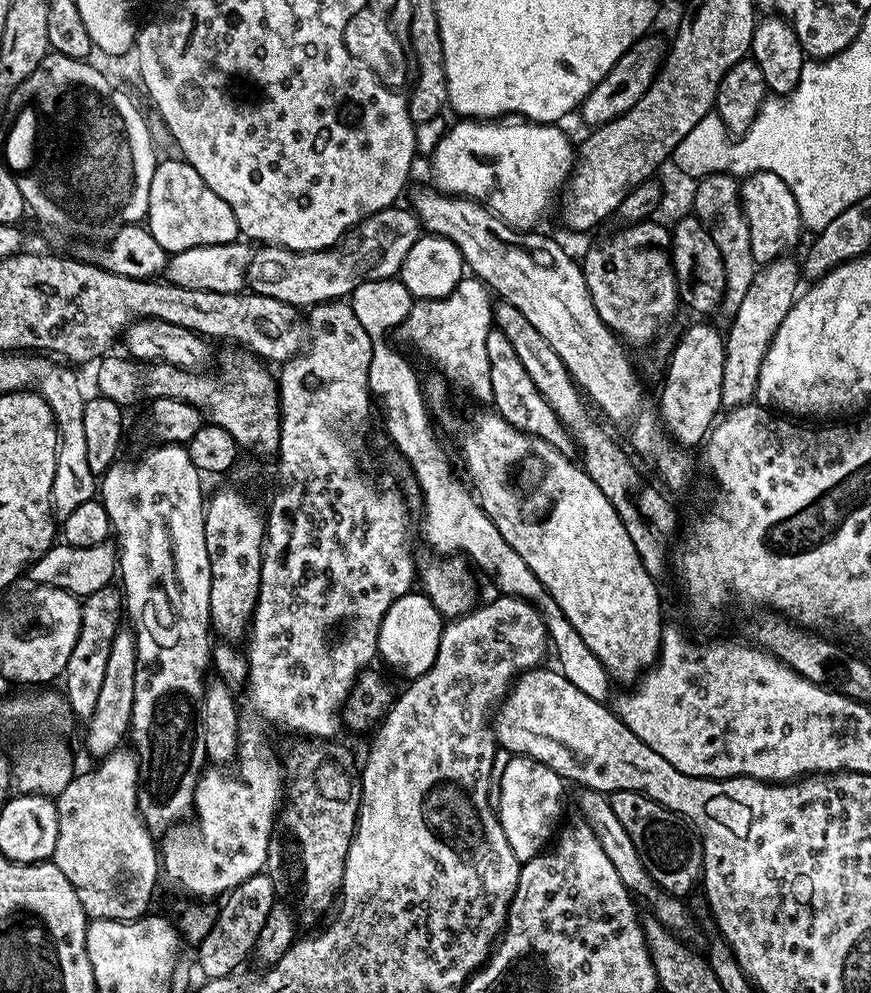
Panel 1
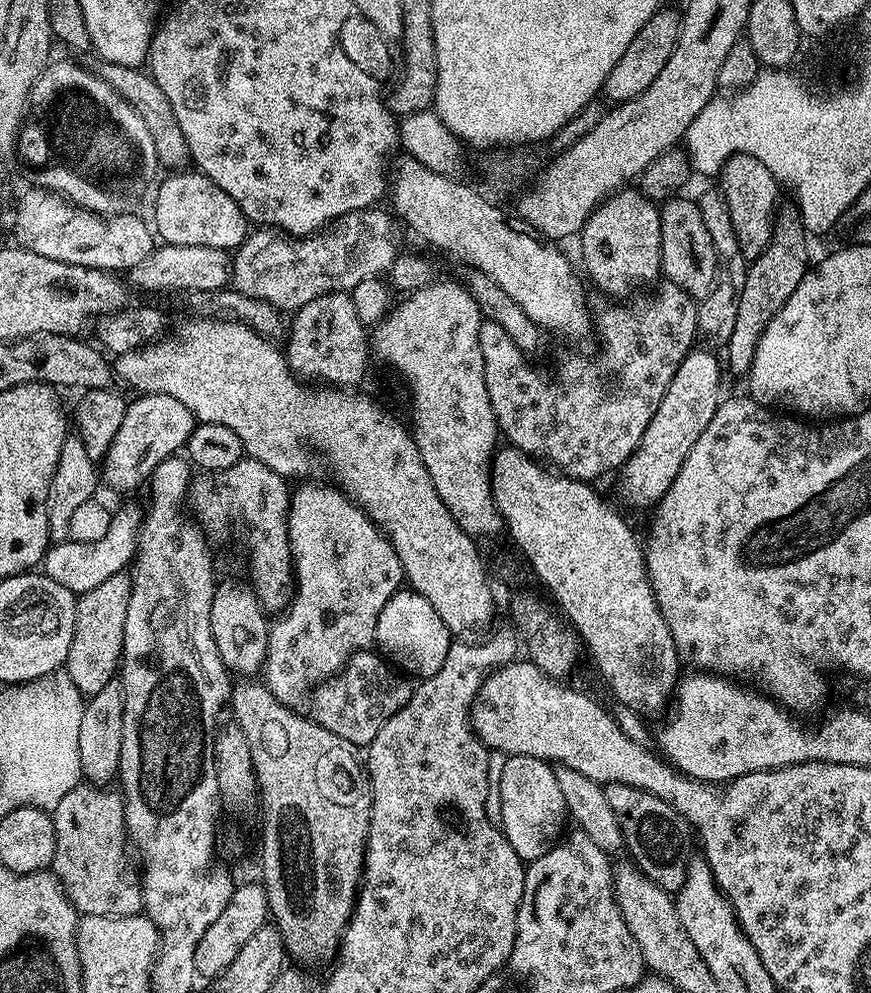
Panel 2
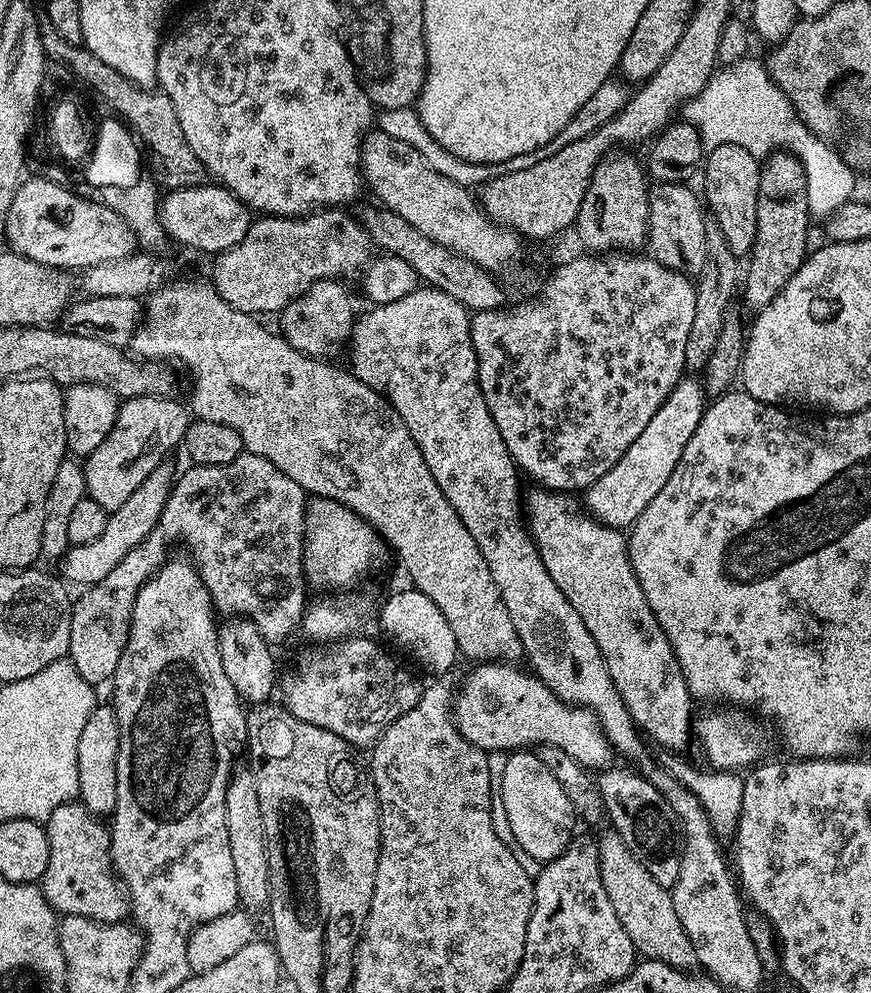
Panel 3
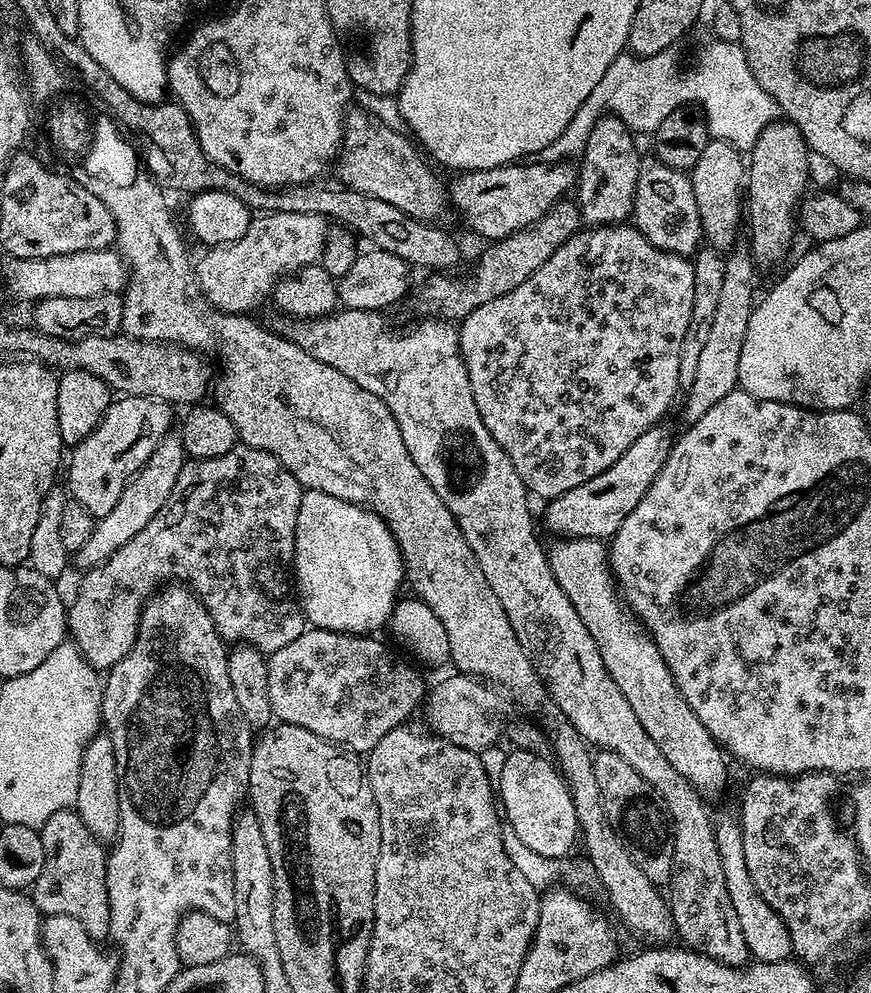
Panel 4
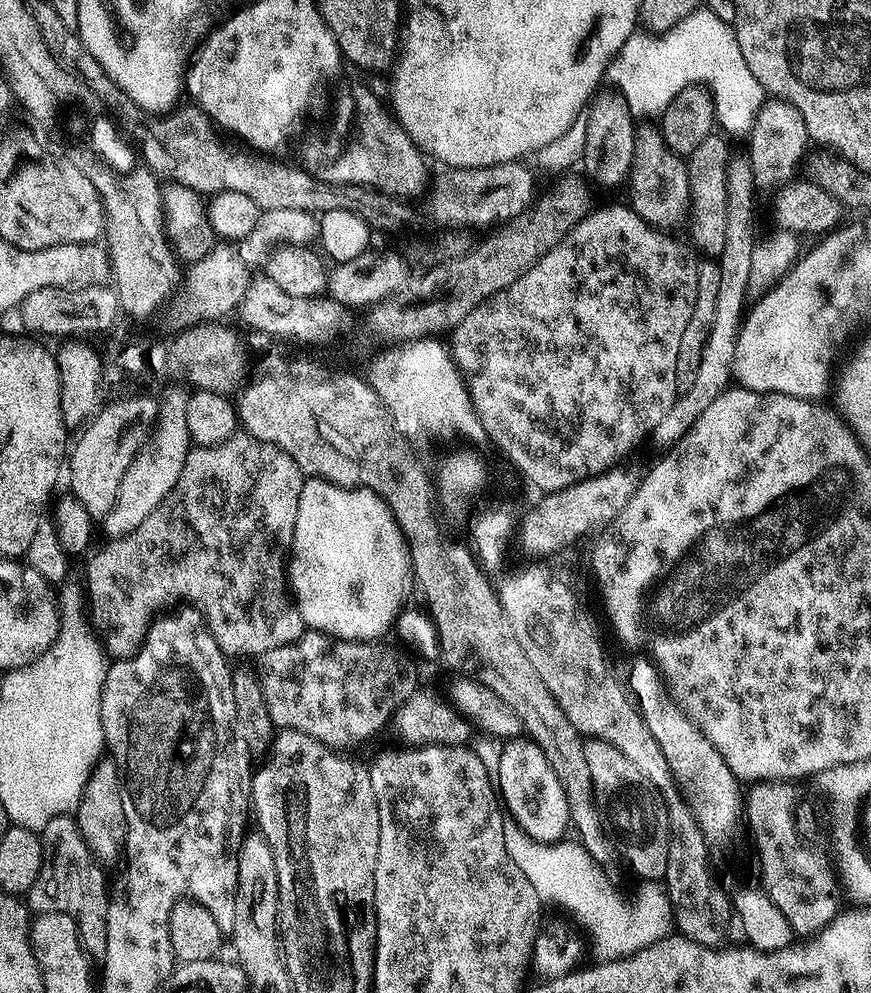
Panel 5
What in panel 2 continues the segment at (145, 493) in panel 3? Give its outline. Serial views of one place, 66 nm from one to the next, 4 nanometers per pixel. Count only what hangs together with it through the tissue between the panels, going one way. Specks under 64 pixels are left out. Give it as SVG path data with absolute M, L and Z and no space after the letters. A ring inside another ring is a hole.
M117 507L112 514L110 530L106 530L106 538L98 538L98 542L67 539L62 544L52 544L42 561L43 575L77 594L94 590L94 586L102 586L106 578L114 578L114 574L125 571L133 563L138 551L140 522L141 517L138 512L136 516L134 509Z

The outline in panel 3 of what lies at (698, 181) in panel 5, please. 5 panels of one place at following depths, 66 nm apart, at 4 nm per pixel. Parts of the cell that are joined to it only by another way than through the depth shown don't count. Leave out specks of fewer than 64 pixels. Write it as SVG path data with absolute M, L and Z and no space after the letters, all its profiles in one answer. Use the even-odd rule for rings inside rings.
M723 144L707 153L704 170L703 199L711 219L722 230L730 250L737 258L749 255L758 230L758 194L760 193L761 161L750 150Z

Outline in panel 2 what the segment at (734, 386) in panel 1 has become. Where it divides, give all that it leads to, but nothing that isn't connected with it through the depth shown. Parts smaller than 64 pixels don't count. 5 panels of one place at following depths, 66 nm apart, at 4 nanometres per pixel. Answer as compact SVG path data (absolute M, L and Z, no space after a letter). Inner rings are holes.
M792 206L781 207L772 226L772 240L766 246L766 250L762 250L758 259L749 263L746 282L742 286L742 294L738 298L738 314L734 318L734 334L730 334L726 345L726 351L728 351L726 368L727 371L729 368L734 375L740 376L740 378L747 377L754 362L754 354L758 350L758 342L762 338L770 318L774 318L774 314L778 314L778 310L782 310L786 298L790 298L790 294L794 294L794 290L798 290L798 282L802 282L804 275L810 271L807 239L809 240L809 237L805 233L804 221L800 219L799 211Z

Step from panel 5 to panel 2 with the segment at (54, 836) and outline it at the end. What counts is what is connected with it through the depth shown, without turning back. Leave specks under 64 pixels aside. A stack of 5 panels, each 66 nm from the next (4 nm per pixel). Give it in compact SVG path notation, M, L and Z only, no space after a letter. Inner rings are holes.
M87 782L77 784L58 806L51 809L56 835L56 853L50 868L68 895L77 913L86 916L138 916L144 907L144 886L141 873L132 865L128 857L130 841L128 830L124 827L124 797L119 791L113 792L104 786Z

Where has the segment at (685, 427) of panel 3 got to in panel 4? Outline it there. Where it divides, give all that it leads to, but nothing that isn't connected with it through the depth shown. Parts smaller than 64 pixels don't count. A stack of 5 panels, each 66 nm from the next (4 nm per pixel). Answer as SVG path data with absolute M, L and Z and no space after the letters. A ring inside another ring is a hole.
M657 426L646 430L610 470L598 474L598 478L590 478L590 482L582 482L582 486L574 486L574 490L566 490L566 494L555 496L547 501L544 512L544 524L556 538L611 538L622 526L622 522L638 502L650 490L654 478L662 470L668 460L674 440Z

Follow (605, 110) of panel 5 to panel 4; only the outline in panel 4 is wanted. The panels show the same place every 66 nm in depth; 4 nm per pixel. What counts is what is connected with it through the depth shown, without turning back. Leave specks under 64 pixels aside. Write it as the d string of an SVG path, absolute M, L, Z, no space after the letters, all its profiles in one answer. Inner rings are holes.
M609 114L601 116L600 121L590 130L590 138L586 142L582 153L584 169L581 167L578 172L578 207L583 223L588 226L599 226L613 222L624 222L633 215L636 202L636 187L642 167L642 159L636 153L636 140L632 136L627 124L620 119L619 115Z

